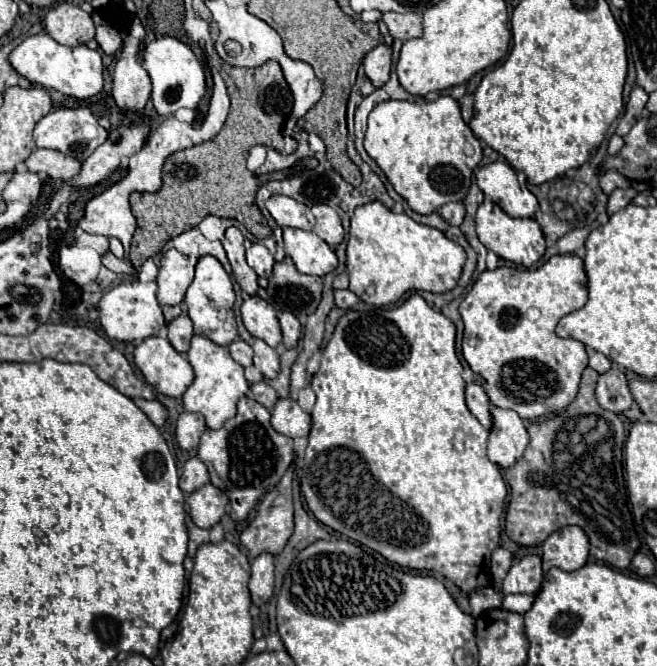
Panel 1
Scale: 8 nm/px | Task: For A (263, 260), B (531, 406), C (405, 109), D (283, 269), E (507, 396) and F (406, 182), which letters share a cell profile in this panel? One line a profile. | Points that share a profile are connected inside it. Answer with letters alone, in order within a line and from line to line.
A
B E
C F
D

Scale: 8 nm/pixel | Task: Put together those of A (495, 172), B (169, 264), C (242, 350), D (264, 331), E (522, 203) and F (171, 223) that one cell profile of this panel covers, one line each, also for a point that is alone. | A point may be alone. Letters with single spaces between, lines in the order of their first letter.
A E
B
C
D
F

